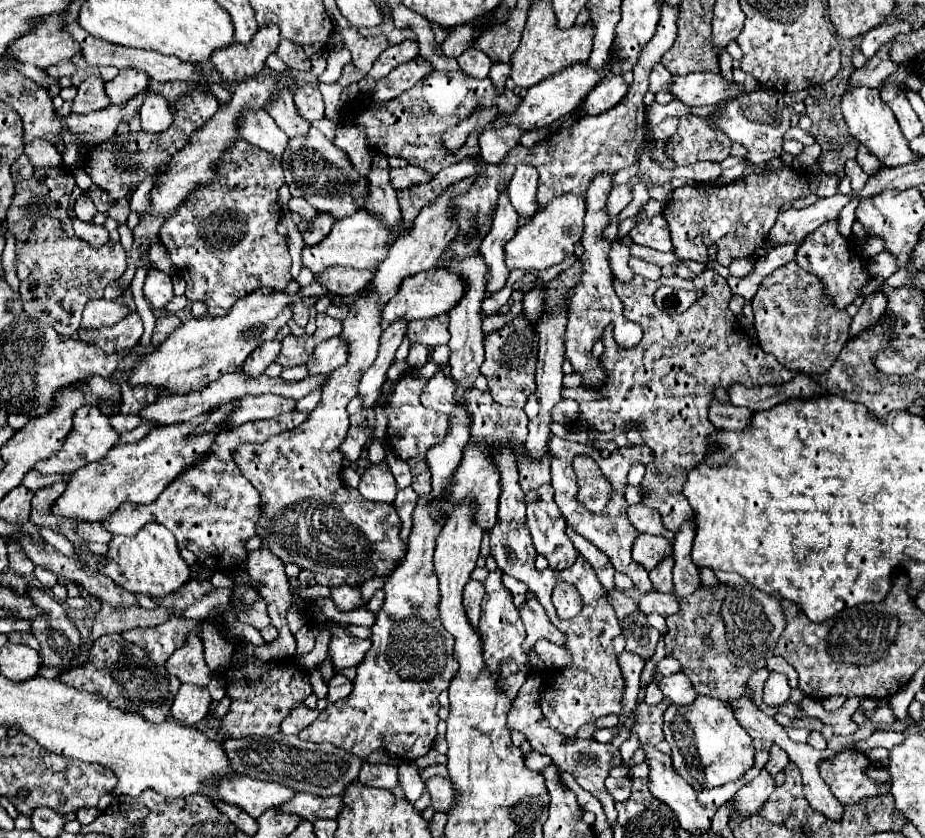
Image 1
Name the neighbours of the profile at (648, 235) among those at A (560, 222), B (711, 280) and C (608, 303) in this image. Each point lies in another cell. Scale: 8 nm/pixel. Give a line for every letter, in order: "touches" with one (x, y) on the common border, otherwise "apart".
A: apart
B: apart
C: apart

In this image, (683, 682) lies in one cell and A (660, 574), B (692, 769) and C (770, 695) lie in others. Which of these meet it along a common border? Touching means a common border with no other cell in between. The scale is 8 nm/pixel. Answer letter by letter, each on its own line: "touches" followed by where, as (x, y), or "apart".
A: apart
B: touches (684, 704)
C: apart

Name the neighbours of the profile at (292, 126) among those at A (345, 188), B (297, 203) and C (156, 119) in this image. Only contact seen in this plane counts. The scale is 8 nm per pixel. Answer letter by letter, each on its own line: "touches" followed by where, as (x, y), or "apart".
A: touches (300, 135)
B: apart
C: apart

